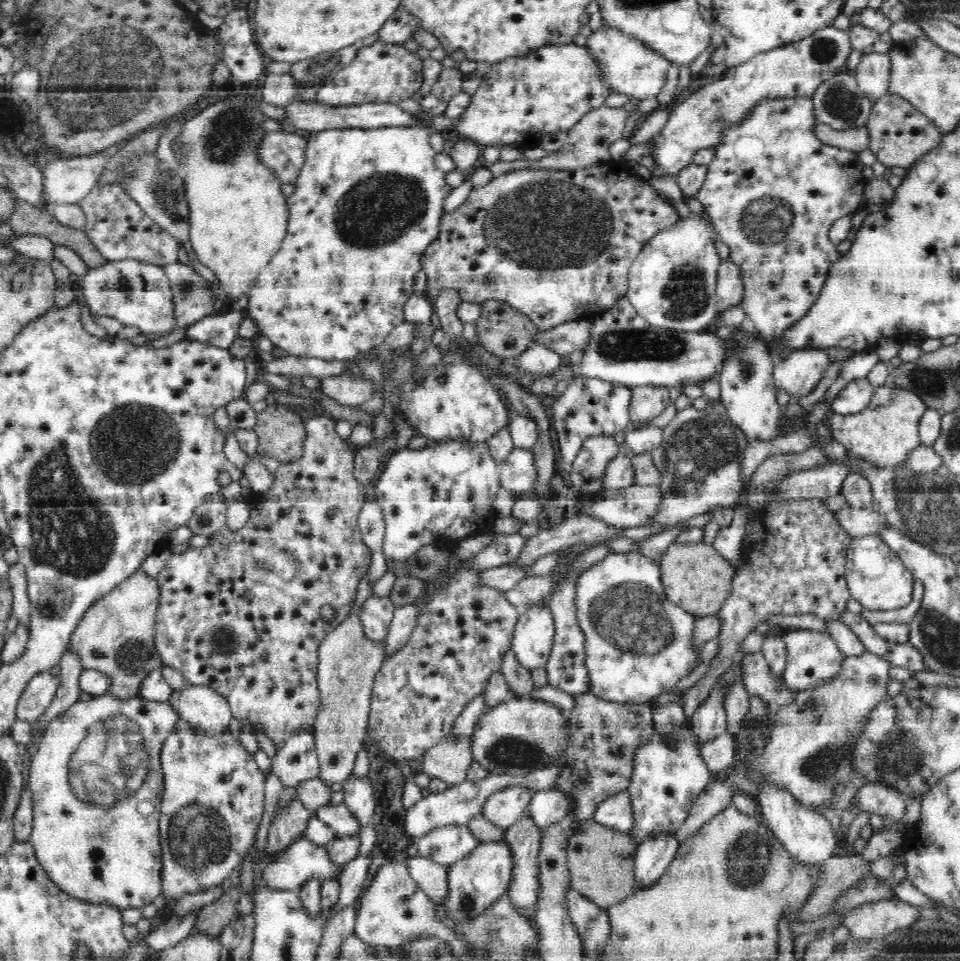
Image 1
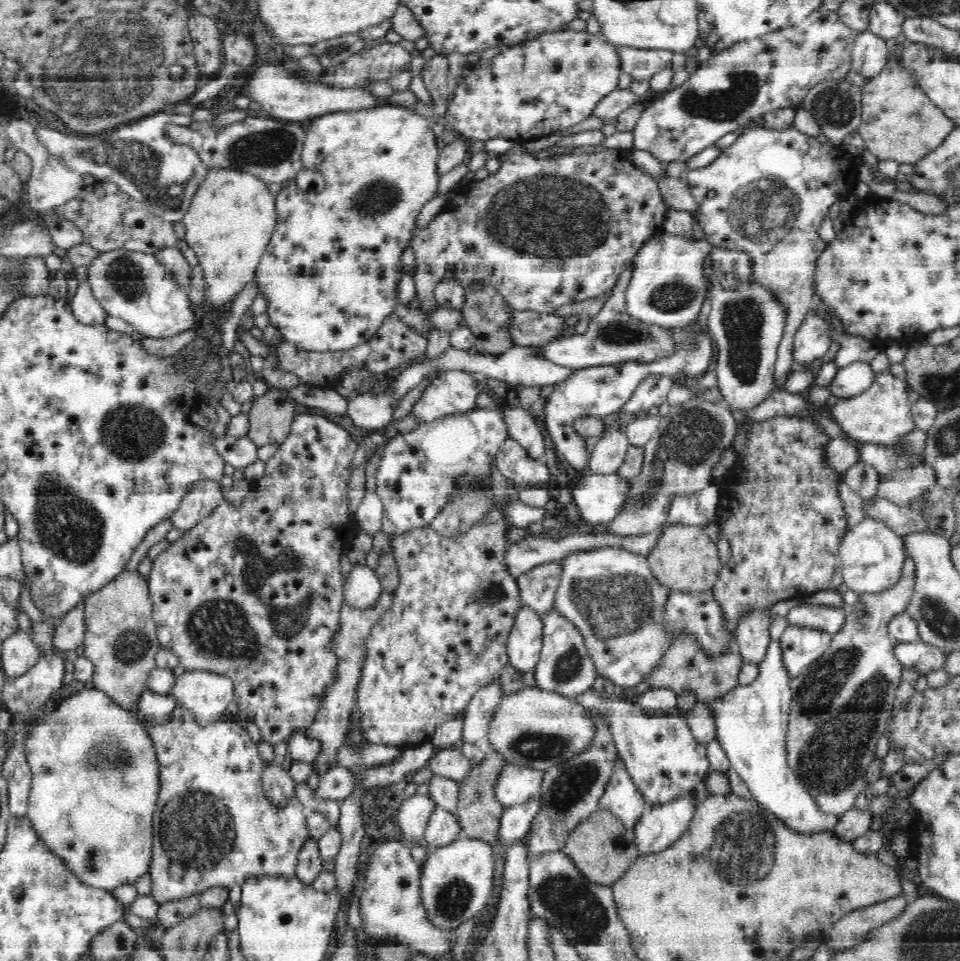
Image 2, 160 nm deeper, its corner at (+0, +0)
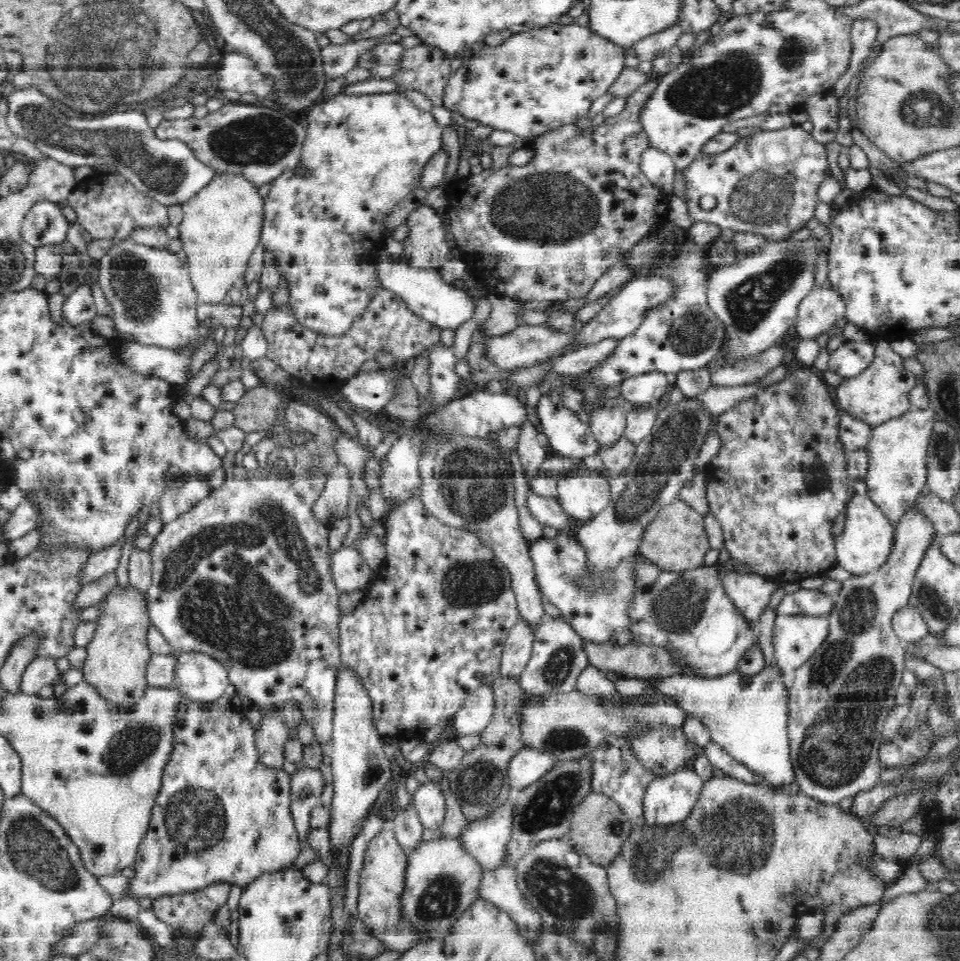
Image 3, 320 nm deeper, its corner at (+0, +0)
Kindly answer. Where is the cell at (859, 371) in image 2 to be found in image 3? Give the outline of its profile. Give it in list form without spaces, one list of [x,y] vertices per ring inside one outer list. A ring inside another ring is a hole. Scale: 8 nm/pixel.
[[[846,340],[836,350],[829,352],[828,368],[841,377],[854,378],[866,370],[874,358],[873,341],[856,342]]]

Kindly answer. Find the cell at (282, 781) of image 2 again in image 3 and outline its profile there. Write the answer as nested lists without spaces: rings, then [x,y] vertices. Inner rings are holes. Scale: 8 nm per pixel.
[[[280,712],[277,714],[278,716],[264,716],[255,734],[261,764],[273,770],[282,770],[285,762],[284,744],[288,744],[293,732],[284,724]]]

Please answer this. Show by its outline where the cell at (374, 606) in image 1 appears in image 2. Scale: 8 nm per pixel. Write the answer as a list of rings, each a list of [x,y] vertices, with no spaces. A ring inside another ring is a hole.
[[[355,563],[345,576],[345,580],[343,597],[352,608],[365,609],[374,605],[382,591],[378,581],[380,578],[370,566],[362,563]]]

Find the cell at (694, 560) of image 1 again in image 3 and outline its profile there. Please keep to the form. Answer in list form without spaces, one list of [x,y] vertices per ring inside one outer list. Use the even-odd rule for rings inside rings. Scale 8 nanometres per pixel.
[[[680,497],[674,498],[669,506],[657,514],[657,518],[646,528],[639,546],[639,552],[644,555],[646,563],[654,563],[654,566],[658,566],[662,571],[670,572],[688,571],[694,567],[705,566],[705,554],[711,546],[703,516],[686,505]]]

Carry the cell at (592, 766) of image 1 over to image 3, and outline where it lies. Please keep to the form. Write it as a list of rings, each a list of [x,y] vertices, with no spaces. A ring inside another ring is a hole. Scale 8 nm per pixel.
[[[588,759],[559,761],[538,782],[526,790],[515,792],[512,817],[512,834],[506,847],[506,865],[515,866],[534,846],[546,840],[568,837],[571,816],[575,808],[592,791],[592,763]]]

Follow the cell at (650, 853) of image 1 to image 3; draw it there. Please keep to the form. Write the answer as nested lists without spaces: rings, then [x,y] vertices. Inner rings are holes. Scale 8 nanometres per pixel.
[[[692,766],[690,768],[678,768],[674,772],[655,776],[650,786],[646,788],[645,803],[643,804],[644,824],[650,827],[652,825],[671,827],[682,824],[688,818],[693,807],[696,806],[704,782]]]

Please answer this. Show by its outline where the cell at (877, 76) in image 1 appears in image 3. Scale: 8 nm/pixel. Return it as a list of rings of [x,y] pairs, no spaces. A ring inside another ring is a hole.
[[[853,19],[850,34],[853,45],[852,60],[848,68],[852,76],[858,72],[862,60],[872,51],[876,34],[878,34],[878,25],[872,19]]]

